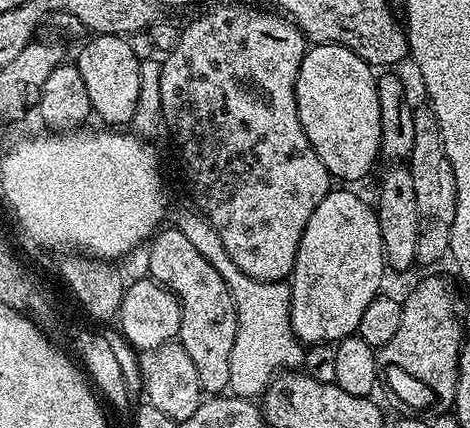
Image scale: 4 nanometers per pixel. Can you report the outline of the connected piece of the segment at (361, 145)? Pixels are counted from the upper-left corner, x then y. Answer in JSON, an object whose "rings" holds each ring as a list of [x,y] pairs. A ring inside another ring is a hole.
{"rings":[[[314,44],[309,47],[296,76],[296,108],[304,136],[316,148],[316,156],[324,164],[331,179],[343,178],[343,183],[358,182],[380,158],[380,100],[375,71],[356,52],[343,46]]]}

